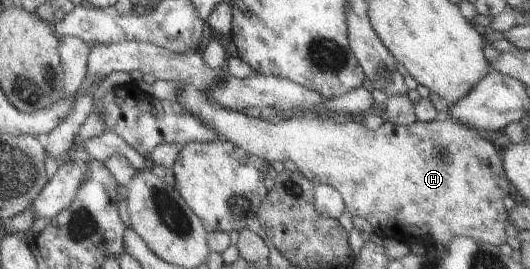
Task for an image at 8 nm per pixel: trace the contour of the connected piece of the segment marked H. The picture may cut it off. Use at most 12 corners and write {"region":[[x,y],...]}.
{"region":[[181,85],[222,141],[289,160],[374,234],[506,243],[509,181],[443,117],[270,123]]}

